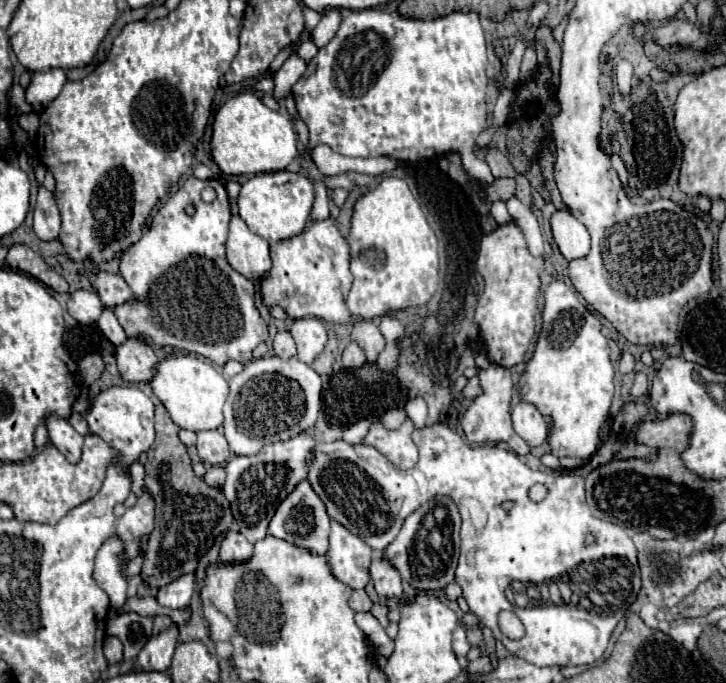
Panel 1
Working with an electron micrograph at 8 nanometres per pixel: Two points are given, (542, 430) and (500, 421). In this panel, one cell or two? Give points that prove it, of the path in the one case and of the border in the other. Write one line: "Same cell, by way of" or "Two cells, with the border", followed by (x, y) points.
Two cells, with the border (513, 405), (511, 420), (514, 431), (531, 448)

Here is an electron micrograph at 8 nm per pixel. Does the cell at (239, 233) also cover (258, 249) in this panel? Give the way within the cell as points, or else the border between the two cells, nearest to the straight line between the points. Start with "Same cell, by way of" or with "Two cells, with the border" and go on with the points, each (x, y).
Same cell, by way of (250, 240)

